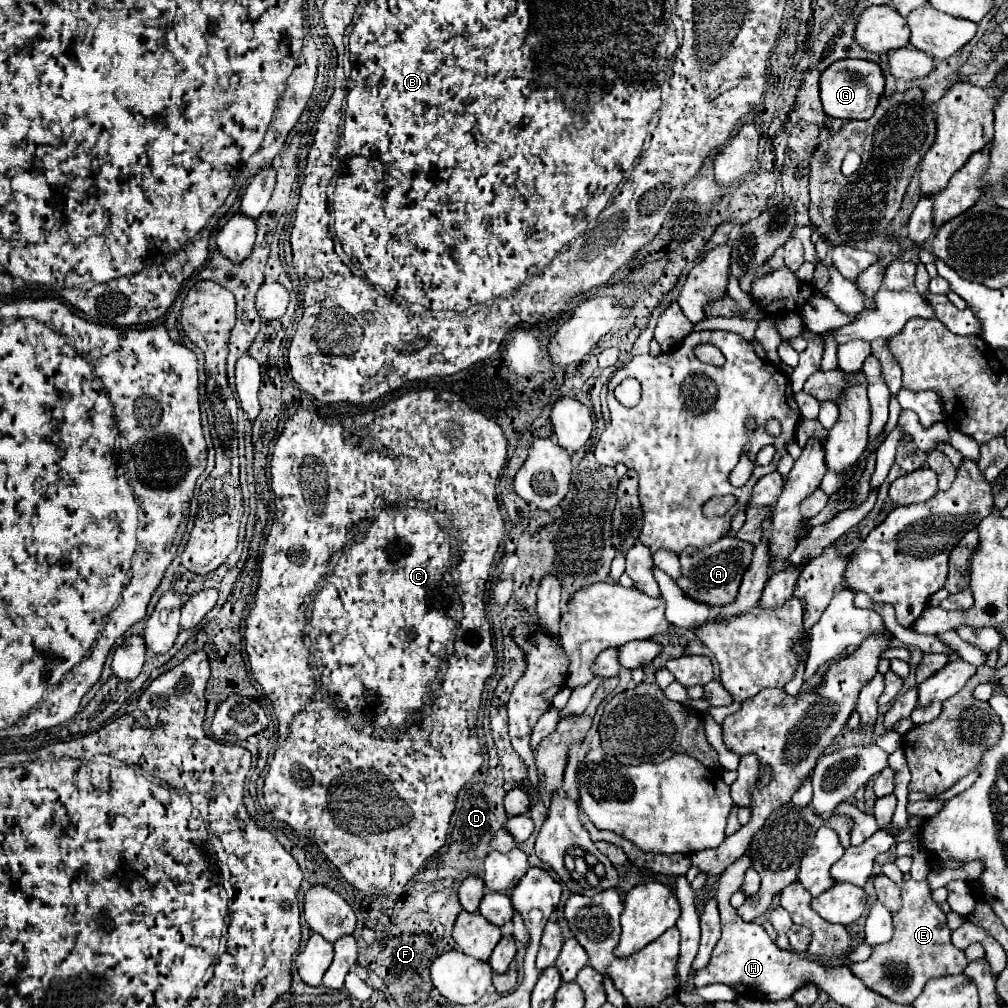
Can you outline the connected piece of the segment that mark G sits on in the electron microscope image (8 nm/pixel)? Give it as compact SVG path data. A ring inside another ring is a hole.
M840 59L840 61L832 63L820 75L820 103L822 103L824 113L832 119L844 119L846 121L846 119L868 119L868 117L872 117L882 93L884 93L882 69L876 63L868 63L866 59Z

